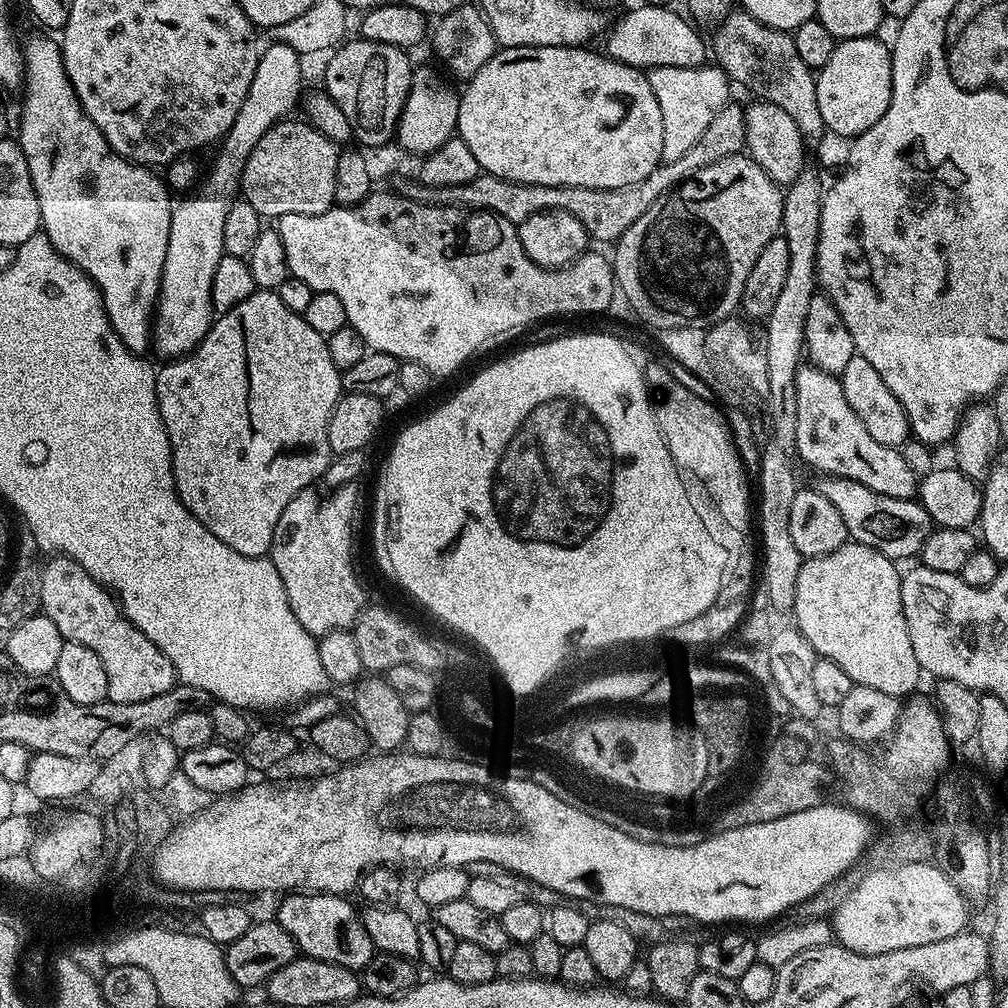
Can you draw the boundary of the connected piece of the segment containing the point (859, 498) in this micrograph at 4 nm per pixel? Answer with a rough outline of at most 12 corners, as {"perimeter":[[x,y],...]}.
{"perimeter":[[824,478],[855,543],[897,562],[919,557],[934,527],[919,499]]}

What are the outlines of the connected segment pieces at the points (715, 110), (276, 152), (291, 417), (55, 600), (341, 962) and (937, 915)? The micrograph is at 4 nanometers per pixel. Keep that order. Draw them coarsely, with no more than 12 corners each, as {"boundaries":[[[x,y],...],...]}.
{"boundaries":[[[715,63],[646,72],[678,162],[730,103]],[[303,119],[262,134],[239,191],[262,218],[336,204],[337,145]],[[274,292],[156,373],[186,510],[267,557],[340,369]],[[76,560],[42,567],[43,615],[90,646],[108,700],[146,702],[176,671]],[[293,891],[274,913],[309,960],[363,970],[377,950],[340,894]],[[935,863],[869,871],[830,917],[858,954],[942,942],[968,897]]]}

